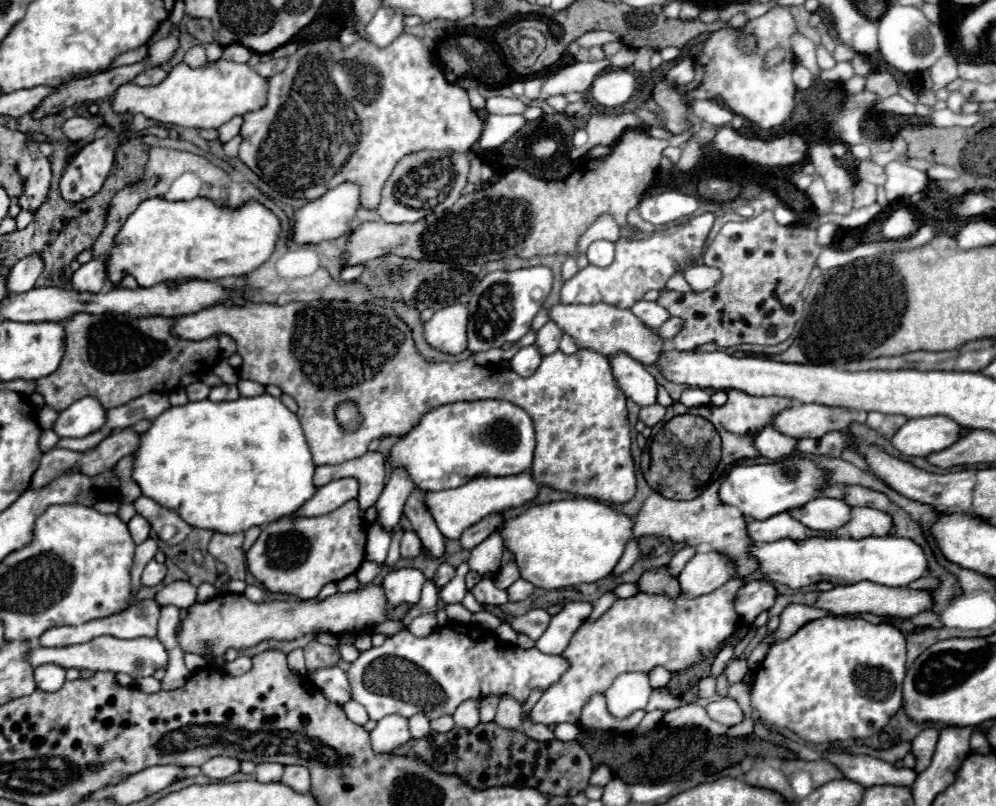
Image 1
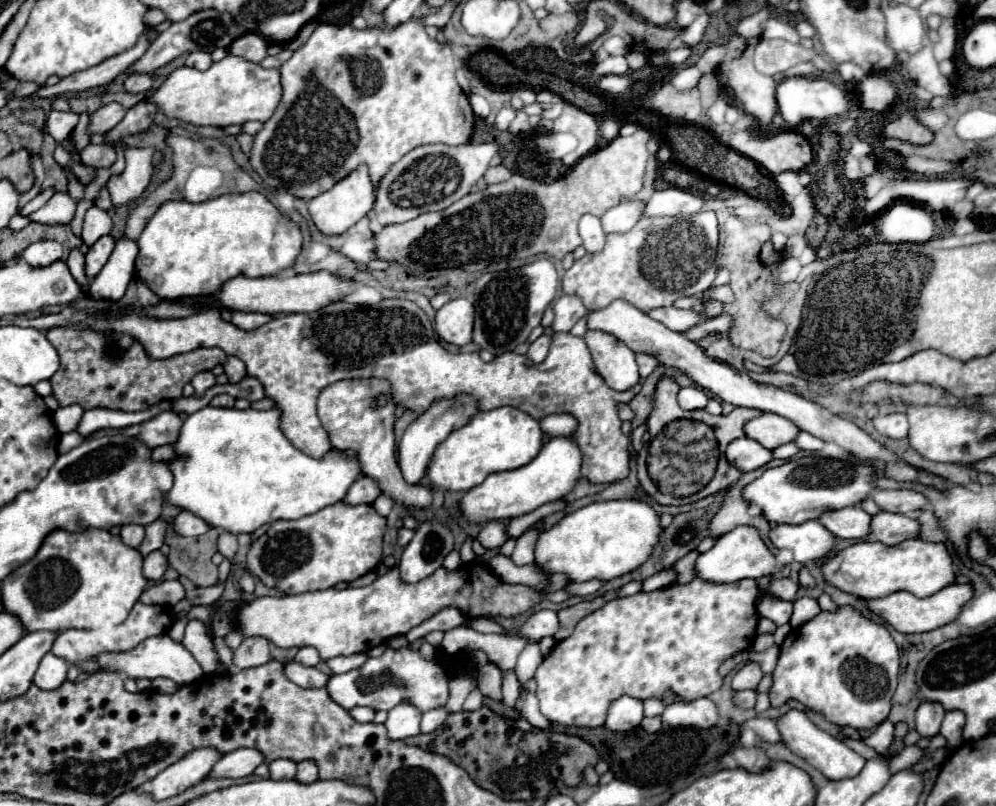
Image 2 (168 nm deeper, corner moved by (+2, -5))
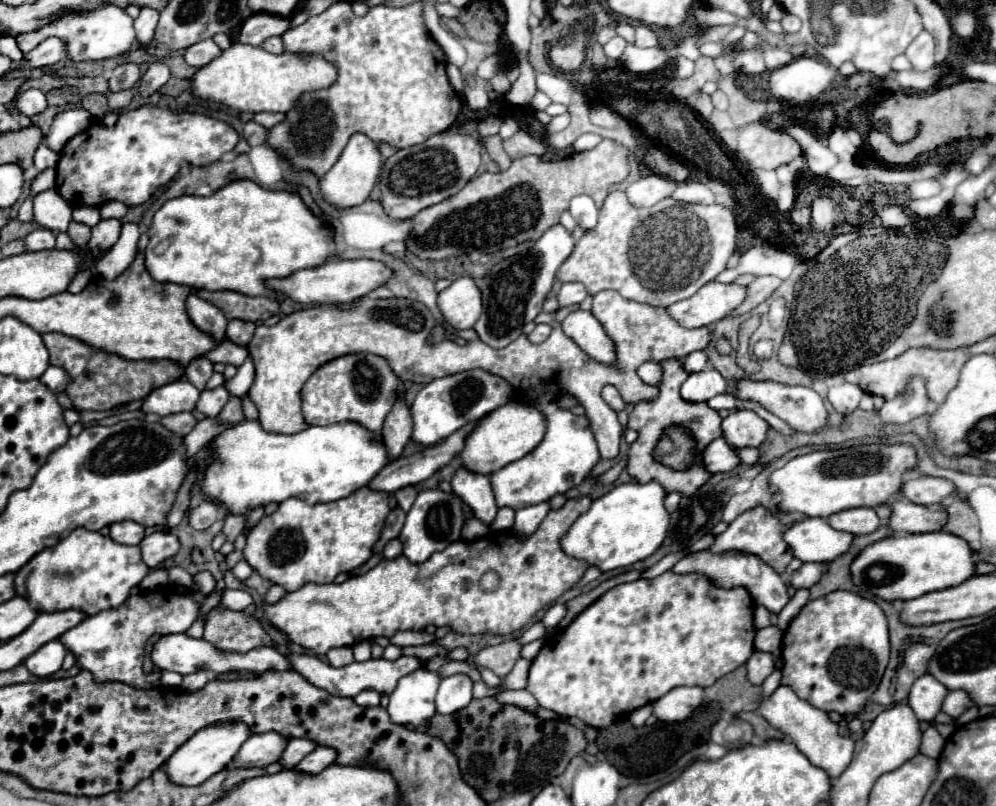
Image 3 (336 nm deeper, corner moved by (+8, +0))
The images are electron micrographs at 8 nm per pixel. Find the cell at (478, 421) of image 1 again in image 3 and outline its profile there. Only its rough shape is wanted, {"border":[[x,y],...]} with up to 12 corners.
{"border":[[520,402],[486,414],[460,466],[494,474],[540,444],[546,420]]}

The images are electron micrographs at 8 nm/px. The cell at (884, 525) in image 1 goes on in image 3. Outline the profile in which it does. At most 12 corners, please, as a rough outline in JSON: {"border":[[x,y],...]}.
{"border":[[896,500],[886,524],[896,534],[936,532],[942,508]]}

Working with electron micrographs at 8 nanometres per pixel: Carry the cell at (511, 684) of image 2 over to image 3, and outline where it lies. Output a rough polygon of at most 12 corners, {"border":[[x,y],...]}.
{"border":[[516,640],[482,648],[474,656],[478,668],[506,676],[520,658]]}

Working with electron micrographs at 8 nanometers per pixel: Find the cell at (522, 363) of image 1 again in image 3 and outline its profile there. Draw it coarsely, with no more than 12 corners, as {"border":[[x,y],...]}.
{"border":[[538,324],[528,334],[532,344],[540,344],[550,336],[550,324]]}

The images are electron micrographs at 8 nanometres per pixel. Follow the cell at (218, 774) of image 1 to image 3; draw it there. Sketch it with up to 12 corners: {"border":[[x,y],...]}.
{"border":[[276,732],[252,734],[232,758],[234,768],[264,768],[278,762]]}

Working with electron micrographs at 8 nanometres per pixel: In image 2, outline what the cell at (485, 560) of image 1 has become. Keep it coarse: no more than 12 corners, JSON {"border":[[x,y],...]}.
{"border":[[488,521],[478,533],[486,549],[496,549],[508,539],[506,525]]}

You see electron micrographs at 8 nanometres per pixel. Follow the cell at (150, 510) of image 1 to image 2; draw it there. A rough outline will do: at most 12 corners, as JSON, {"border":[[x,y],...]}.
{"border":[[190,511],[178,513],[172,525],[180,535],[202,535],[210,525]]}

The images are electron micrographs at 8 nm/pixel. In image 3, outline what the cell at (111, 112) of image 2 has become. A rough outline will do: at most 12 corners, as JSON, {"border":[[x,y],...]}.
{"border":[[132,90],[110,92],[108,110],[120,112],[132,100]]}

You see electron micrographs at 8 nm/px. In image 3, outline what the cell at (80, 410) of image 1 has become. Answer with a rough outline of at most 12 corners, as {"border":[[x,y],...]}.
{"border":[[178,380],[156,388],[140,406],[168,416],[194,410],[200,392]]}

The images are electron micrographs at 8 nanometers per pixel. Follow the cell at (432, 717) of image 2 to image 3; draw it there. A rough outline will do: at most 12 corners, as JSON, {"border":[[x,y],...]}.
{"border":[[448,676],[436,694],[436,712],[458,712],[472,700],[472,680]]}

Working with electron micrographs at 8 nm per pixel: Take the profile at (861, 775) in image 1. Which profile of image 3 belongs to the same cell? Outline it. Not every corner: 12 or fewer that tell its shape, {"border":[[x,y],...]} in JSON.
{"border":[[778,686],[758,712],[830,778],[854,740],[828,714]]}

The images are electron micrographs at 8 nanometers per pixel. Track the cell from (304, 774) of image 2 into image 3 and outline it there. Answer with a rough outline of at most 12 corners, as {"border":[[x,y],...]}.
{"border":[[318,748],[296,770],[318,774],[334,764],[334,748]]}

